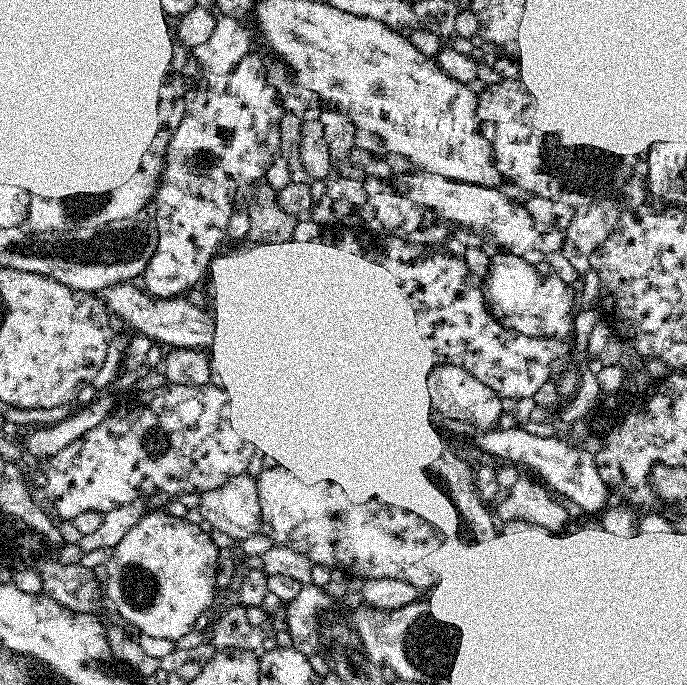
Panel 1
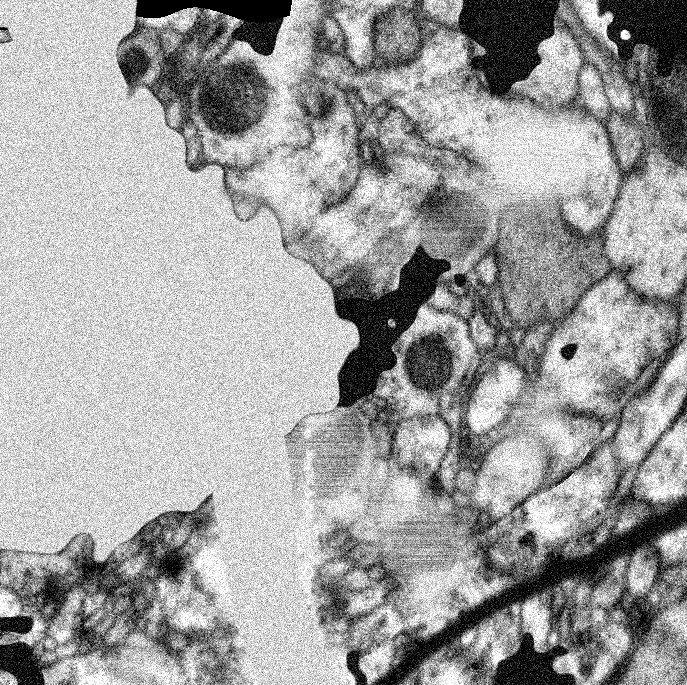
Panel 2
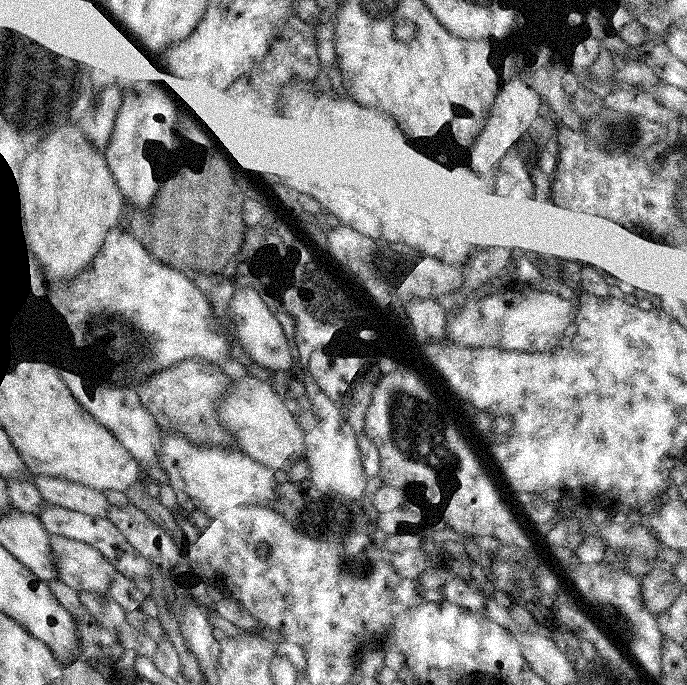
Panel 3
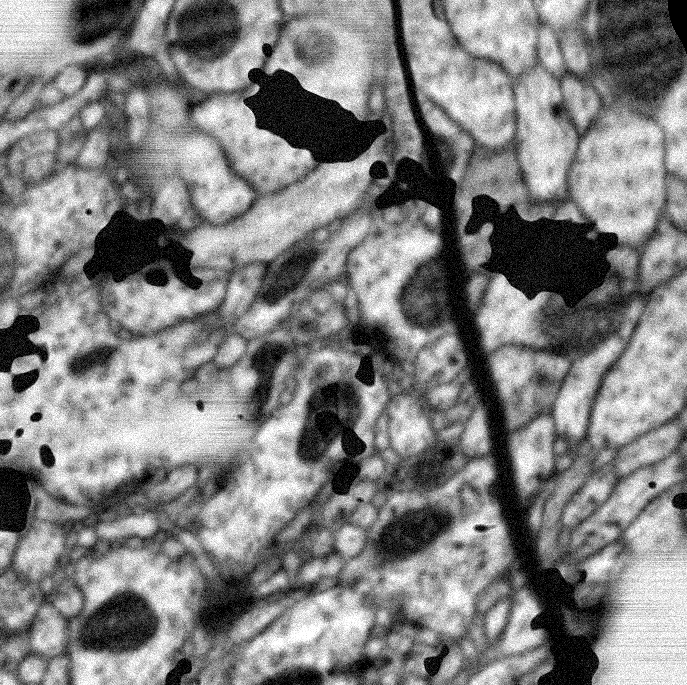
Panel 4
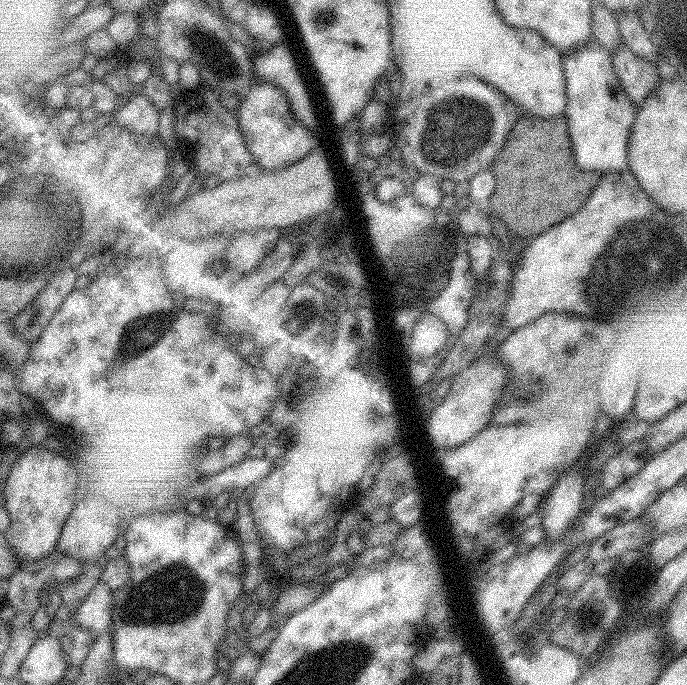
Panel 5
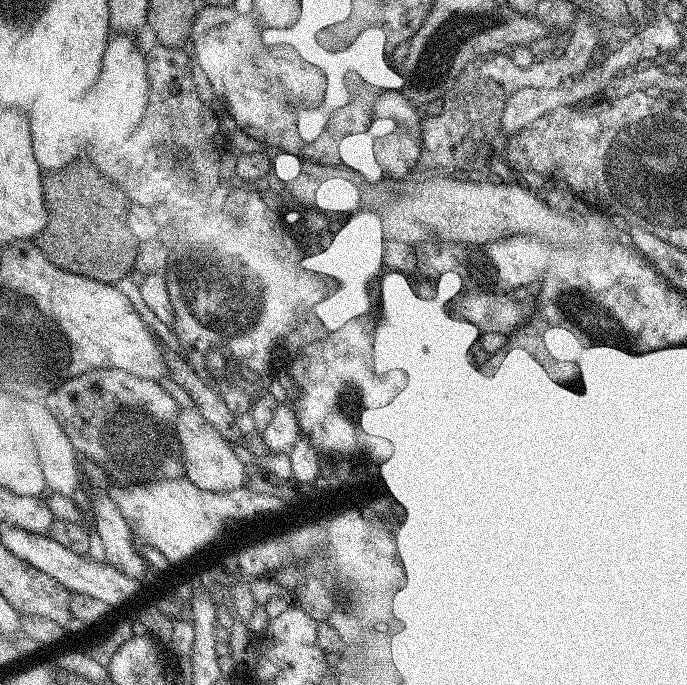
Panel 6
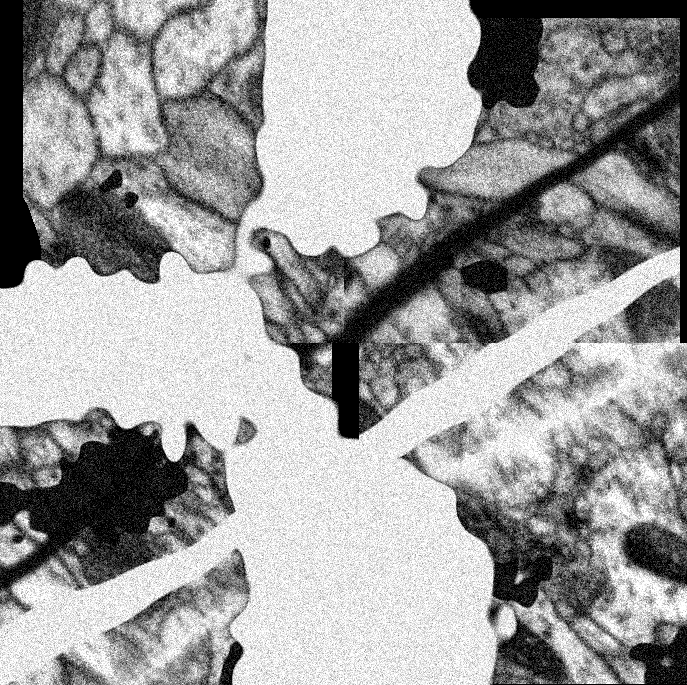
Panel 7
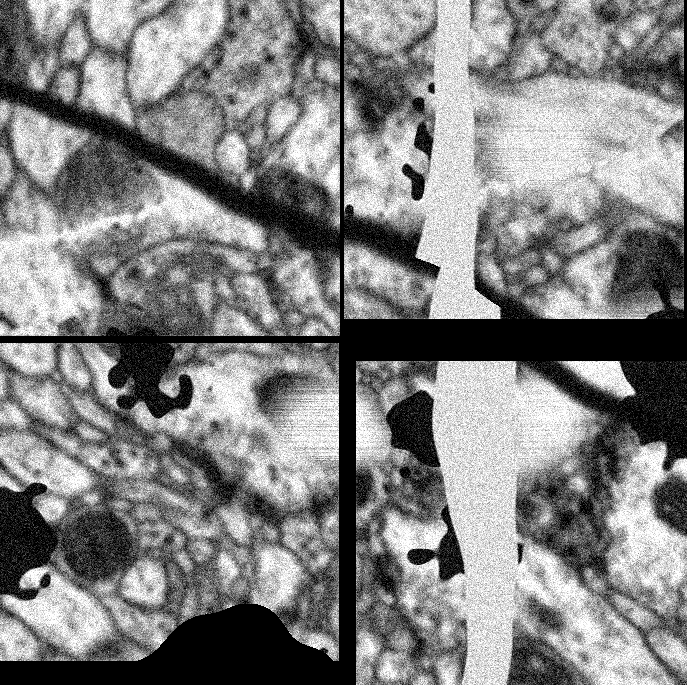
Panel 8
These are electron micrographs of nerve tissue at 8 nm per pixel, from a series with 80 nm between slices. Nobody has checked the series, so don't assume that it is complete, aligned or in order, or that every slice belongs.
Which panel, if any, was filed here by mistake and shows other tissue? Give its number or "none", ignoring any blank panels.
1

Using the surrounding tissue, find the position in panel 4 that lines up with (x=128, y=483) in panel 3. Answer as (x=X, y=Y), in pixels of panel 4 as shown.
(x=597, y=437)

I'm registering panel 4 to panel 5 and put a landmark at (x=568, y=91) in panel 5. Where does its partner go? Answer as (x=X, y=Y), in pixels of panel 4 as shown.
(x=521, y=128)

